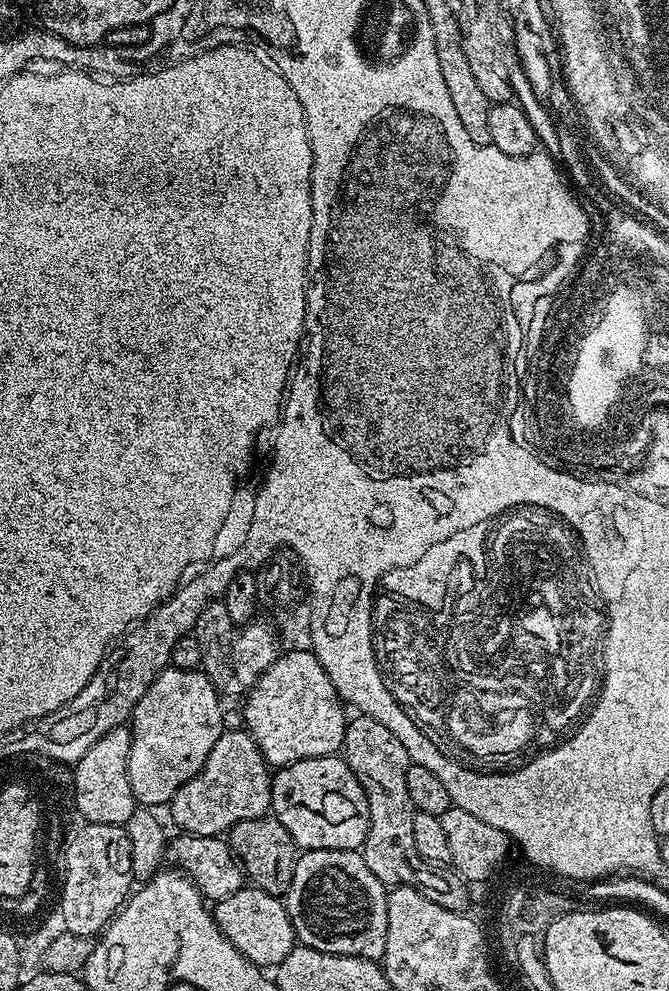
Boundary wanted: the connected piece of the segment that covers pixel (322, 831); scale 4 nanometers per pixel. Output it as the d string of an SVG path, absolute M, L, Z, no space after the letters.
M339 755L299 760L281 767L272 778L271 815L290 834L297 849L360 850L368 833L366 794Z

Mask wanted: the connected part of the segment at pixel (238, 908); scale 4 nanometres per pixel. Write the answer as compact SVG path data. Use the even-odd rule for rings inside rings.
M245 886L234 894L230 894L230 898L222 898L221 900L215 901L214 915L216 917L216 924L220 927L224 937L226 937L248 961L258 965L259 968L265 970L275 969L286 958L286 954L290 954L290 950L297 947L296 931L290 922L287 903L285 903L281 897L266 894L261 888Z

